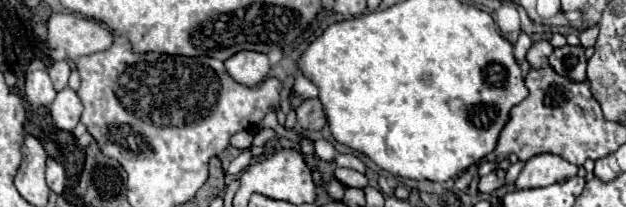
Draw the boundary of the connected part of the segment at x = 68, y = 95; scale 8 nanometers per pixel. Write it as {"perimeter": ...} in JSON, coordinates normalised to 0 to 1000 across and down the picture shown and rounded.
{"perimeter":[[[115,425],[96,435],[80,512],[80,551],[96,628],[118,628],[131,560],[131,493],[125,454]]]}

